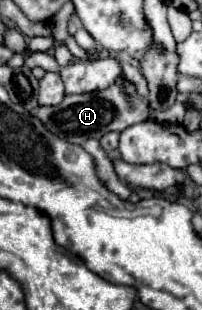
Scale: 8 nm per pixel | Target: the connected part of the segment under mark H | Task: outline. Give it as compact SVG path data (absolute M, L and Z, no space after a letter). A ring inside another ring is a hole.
M124 81L124 85L112 85L104 91L86 93L86 95L66 95L60 105L52 107L38 107L36 117L52 131L56 137L82 145L86 139L94 137L100 139L110 131L124 131L126 127L140 123L148 117L148 103L142 101L136 93L136 89Z

